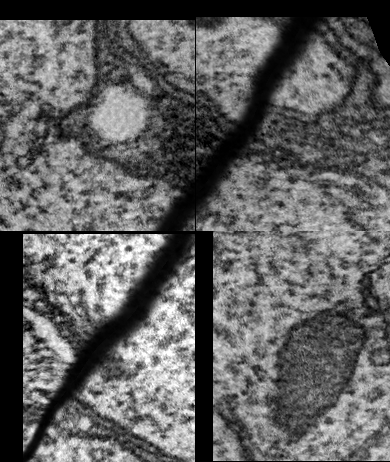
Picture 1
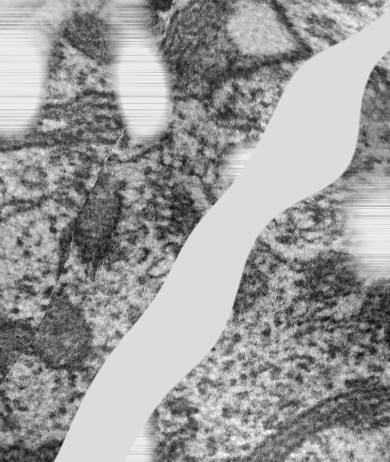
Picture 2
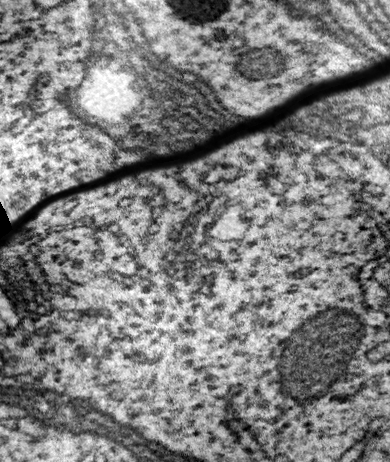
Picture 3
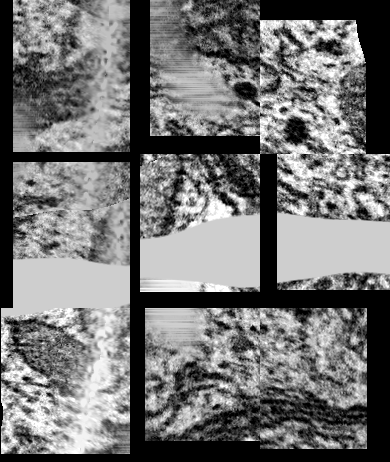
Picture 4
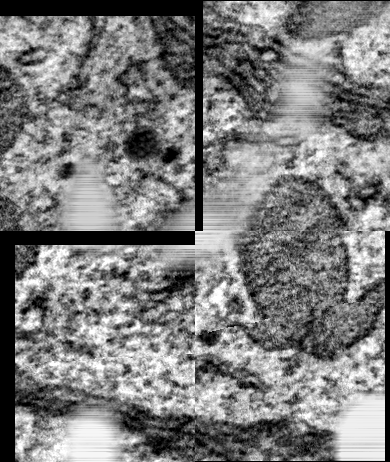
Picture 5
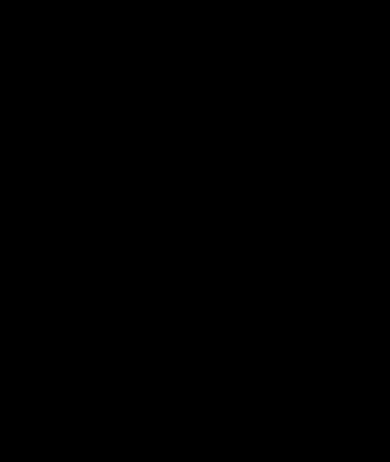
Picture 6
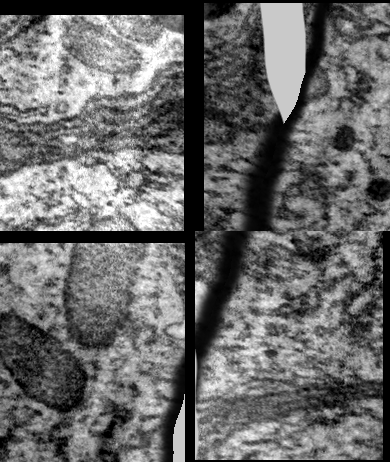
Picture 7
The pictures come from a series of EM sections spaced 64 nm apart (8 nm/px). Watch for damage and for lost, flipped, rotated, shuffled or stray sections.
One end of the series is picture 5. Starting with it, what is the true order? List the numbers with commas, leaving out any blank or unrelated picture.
5, 4, 7, 2, 3, 1

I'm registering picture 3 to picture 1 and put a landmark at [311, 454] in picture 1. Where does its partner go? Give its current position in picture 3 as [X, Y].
[301, 454]

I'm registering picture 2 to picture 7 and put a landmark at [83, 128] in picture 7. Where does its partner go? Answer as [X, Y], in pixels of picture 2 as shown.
[65, 112]

